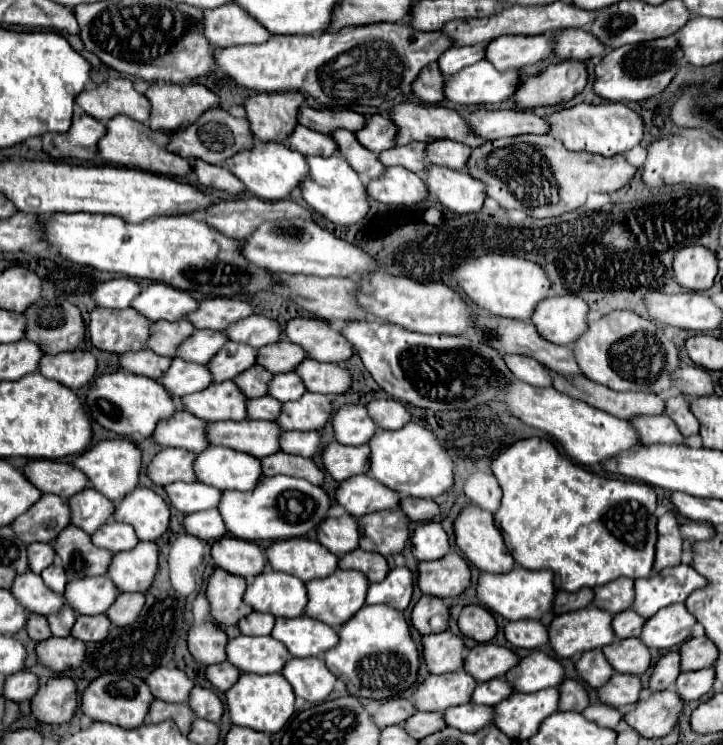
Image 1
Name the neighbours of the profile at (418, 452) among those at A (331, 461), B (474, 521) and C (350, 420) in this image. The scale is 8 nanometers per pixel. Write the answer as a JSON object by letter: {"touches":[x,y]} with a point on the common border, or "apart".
{"A":{"touches":[367,458]},"B":"apart","C":{"touches":[372,436]}}

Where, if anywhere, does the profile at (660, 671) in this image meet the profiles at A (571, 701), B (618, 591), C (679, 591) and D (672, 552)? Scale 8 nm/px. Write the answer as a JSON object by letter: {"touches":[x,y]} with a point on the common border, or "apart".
{"A":"apart","B":"apart","C":"apart","D":"apart"}

